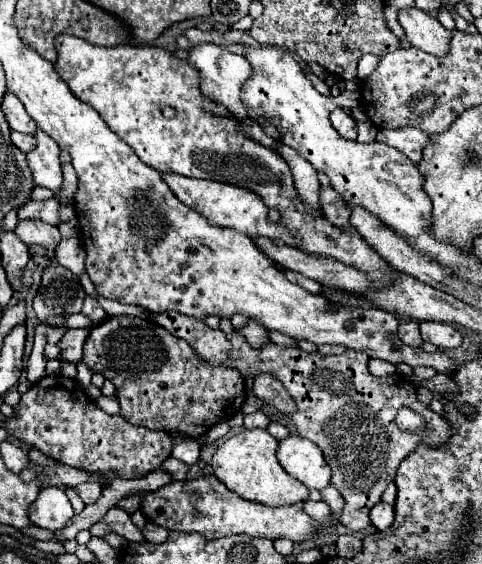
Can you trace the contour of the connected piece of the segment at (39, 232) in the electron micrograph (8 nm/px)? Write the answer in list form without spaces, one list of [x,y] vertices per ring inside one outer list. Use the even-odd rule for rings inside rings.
[[[24,220],[24,222],[18,222],[16,226],[16,236],[24,242],[24,244],[36,244],[36,246],[42,246],[46,250],[46,258],[54,258],[56,254],[56,246],[60,244],[62,236],[58,232],[56,226],[50,226],[50,224],[44,224],[44,222],[38,222],[38,220]]]

